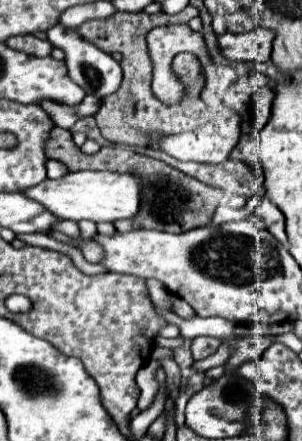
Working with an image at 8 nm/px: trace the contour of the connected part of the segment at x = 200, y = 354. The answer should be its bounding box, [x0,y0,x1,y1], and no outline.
[191,337,221,359]

